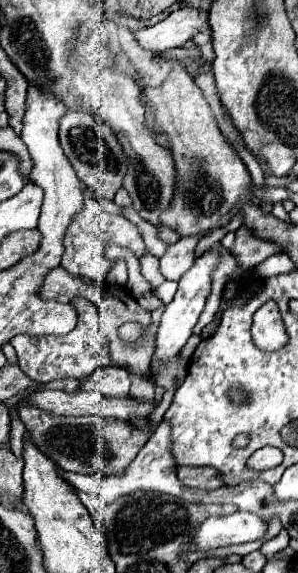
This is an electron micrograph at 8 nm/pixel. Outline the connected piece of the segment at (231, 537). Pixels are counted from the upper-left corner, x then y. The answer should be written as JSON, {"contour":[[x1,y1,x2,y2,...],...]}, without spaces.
{"contour":[[238,511,228,517,208,517,194,535,196,549,214,549,246,541,260,541,268,531,268,521,254,513]]}

